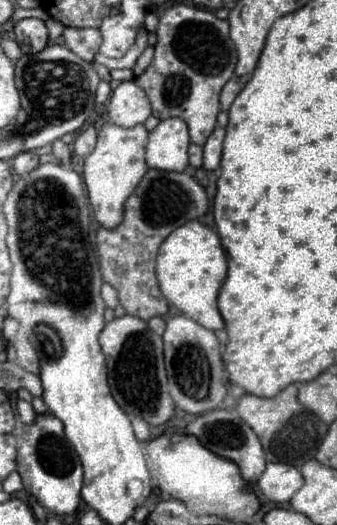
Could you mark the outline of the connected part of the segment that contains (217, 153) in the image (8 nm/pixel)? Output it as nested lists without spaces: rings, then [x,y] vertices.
[[[215,127],[215,131],[211,133],[211,137],[207,139],[207,143],[203,145],[203,167],[205,169],[213,171],[213,169],[219,167],[223,139],[225,139],[225,129],[223,127]]]

